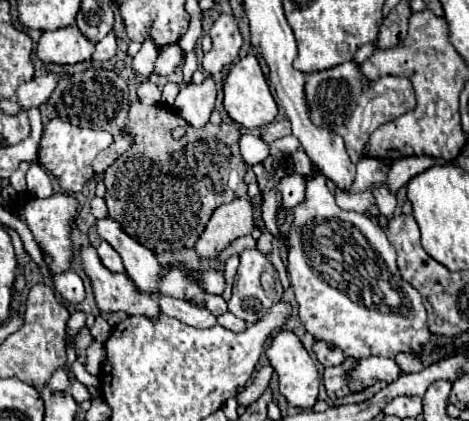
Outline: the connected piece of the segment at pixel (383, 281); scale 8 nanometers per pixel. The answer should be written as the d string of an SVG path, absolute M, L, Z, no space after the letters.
M317 174L317 176L311 176L307 178L307 192L305 192L307 200L299 206L293 208L293 224L291 224L291 230L289 230L289 276L291 276L291 286L295 290L295 298L299 302L299 318L303 322L303 326L307 328L309 334L313 334L315 338L319 340L327 340L331 344L335 344L337 348L343 350L345 356L353 356L357 360L361 358L369 358L369 356L387 356L387 358L395 358L399 352L409 352L409 350L415 350L417 354L421 354L423 346L427 344L431 332L427 328L427 314L425 314L425 306L423 306L423 300L419 296L419 292L401 278L399 270L397 270L397 264L395 264L395 250L393 246L389 244L387 236L385 236L385 230L373 222L367 214L359 214L359 212L345 212L341 210L335 200L333 200L333 192L325 186L325 176L323 174Z

